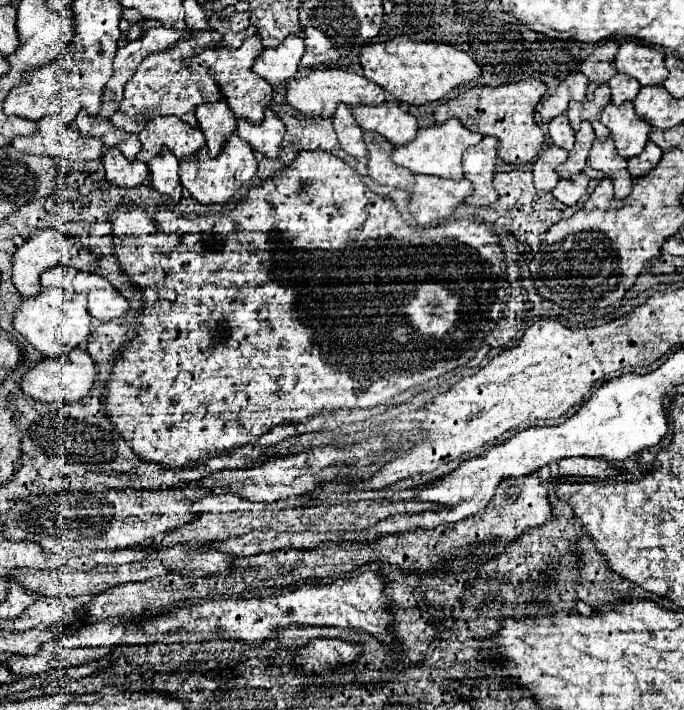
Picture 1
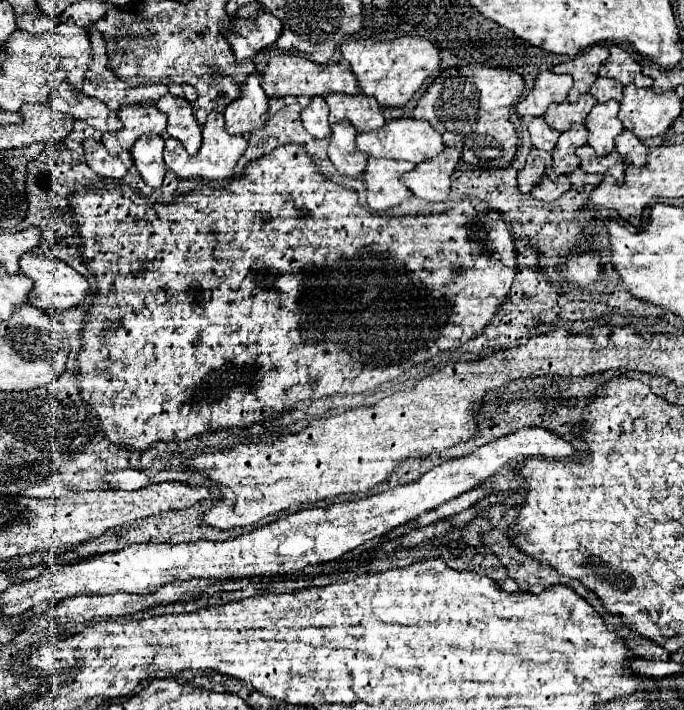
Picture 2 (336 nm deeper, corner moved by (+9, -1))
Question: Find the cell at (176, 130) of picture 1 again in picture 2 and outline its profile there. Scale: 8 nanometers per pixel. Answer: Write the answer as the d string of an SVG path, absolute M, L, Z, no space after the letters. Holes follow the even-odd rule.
M125 106L117 112L117 116L123 122L123 130L117 134L105 134L101 138L103 146L111 154L131 150L137 138L143 134L165 136L165 114L153 106Z

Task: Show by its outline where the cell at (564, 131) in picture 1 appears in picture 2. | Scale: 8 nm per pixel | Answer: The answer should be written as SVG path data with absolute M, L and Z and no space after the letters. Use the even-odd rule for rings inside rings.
M543 116L539 118L533 118L531 124L529 124L529 134L531 134L531 142L535 148L539 150L547 150L551 152L557 144L557 138L559 138L559 132L553 130Z

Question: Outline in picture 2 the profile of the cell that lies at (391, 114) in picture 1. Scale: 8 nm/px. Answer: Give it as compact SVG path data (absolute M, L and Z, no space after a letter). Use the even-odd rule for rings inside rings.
M329 94L325 100L329 104L329 122L349 120L359 132L373 132L385 126L379 104L365 94Z

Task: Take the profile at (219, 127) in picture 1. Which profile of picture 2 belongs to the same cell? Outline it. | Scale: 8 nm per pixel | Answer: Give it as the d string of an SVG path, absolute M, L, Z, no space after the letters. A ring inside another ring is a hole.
M163 96L157 108L167 114L167 134L181 140L189 154L197 154L201 148L201 126L193 118L191 104L177 96Z

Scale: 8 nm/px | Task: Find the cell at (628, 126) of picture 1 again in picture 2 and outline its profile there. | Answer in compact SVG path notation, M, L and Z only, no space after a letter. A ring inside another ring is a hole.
M609 100L603 104L595 104L587 116L589 130L589 146L595 148L597 156L605 156L615 150L615 138L625 130L623 122L617 118L619 102Z

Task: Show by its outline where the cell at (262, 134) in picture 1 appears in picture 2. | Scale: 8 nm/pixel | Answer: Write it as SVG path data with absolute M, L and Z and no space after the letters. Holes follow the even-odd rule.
M251 74L243 84L243 94L225 108L225 130L229 134L249 134L261 130L267 120L269 98L261 88L261 76Z

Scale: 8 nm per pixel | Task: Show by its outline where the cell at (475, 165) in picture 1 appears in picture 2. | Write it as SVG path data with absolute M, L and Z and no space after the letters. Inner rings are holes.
M461 146L445 148L429 162L417 164L415 170L403 176L403 184L427 202L445 202L451 194L451 176L461 160Z

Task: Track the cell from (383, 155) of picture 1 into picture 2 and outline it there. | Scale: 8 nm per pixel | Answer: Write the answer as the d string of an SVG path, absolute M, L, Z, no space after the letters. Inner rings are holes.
M337 122L331 126L331 144L329 144L329 158L335 164L339 174L359 178L367 166L367 156L361 154L355 146L357 130L351 122Z

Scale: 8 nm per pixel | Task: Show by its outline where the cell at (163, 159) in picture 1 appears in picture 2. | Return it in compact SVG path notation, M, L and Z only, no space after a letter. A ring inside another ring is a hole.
M145 136L145 138L139 138L131 150L137 172L151 188L163 186L163 178L167 172L163 162L163 146L165 146L165 140L161 136Z

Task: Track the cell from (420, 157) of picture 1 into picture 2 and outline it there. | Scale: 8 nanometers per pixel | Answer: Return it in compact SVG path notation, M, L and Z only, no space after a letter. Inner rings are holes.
M401 118L401 120L391 120L387 122L383 128L367 132L367 134L359 134L357 136L357 148L367 154L367 156L375 156L375 158L393 158L393 160L409 160L409 162L425 162L437 154L441 154L441 150L445 150L445 144L441 140L441 134L437 134L437 130L425 122L425 120L415 120L415 118Z

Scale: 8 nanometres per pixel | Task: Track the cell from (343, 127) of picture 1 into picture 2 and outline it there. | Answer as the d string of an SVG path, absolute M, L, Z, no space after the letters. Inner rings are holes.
M315 96L309 100L309 106L301 112L301 120L303 120L303 126L309 134L313 134L315 138L329 138L329 130L331 130L331 124L327 120L327 104L321 96Z

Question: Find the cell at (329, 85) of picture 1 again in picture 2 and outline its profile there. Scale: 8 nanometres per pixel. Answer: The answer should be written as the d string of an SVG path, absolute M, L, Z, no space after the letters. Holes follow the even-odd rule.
M275 56L275 58L271 58L267 64L267 70L263 74L261 86L269 98L281 98L281 96L289 96L289 94L313 98L313 96L327 96L331 92L341 92L341 94L357 94L359 92L359 84L349 70L319 66L311 60L307 60L305 56Z

